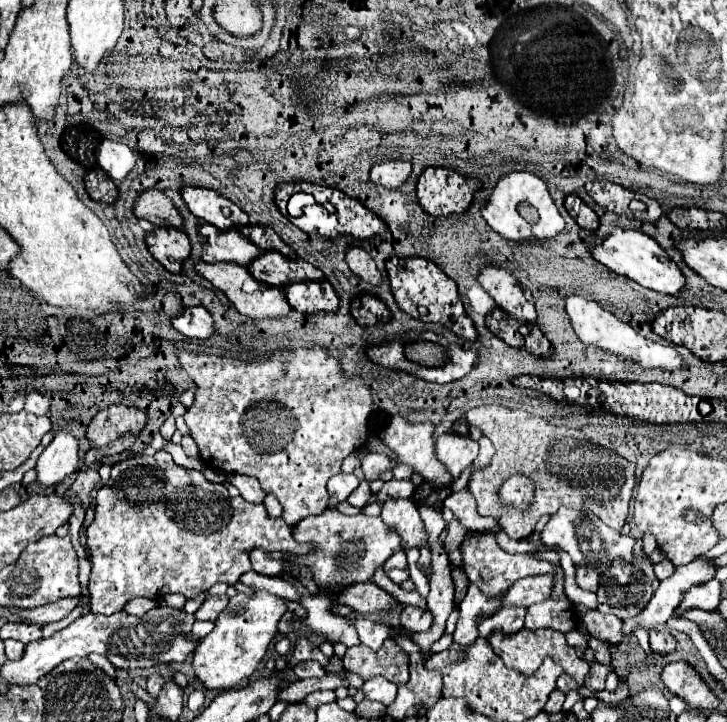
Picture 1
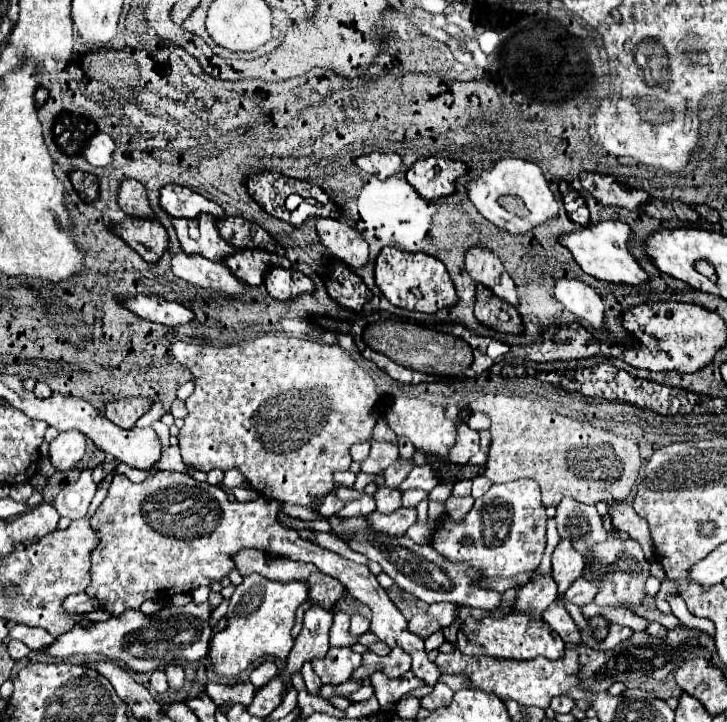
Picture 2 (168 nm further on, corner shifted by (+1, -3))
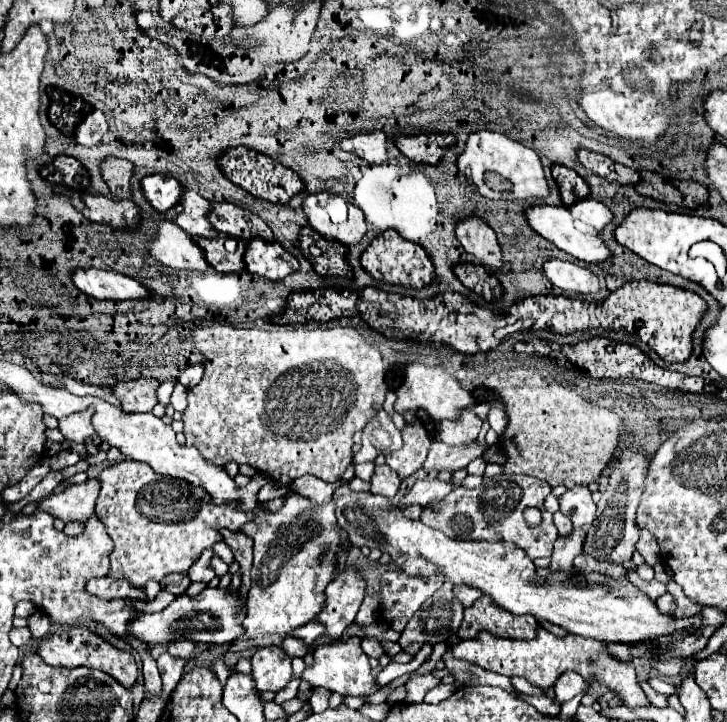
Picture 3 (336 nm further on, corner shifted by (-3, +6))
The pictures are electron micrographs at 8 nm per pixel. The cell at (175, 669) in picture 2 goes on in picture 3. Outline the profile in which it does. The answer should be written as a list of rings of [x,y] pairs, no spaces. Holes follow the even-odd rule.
[[[175,641],[175,645],[169,645],[169,653],[173,657],[183,657],[183,659],[191,657],[193,649],[195,649],[193,641]]]

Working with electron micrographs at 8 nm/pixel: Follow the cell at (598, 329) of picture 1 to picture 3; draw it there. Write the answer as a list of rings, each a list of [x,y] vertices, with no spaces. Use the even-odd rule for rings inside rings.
[[[549,259],[545,265],[545,275],[549,281],[569,293],[581,293],[581,295],[597,295],[599,293],[599,279],[593,275],[587,267],[559,261],[559,259]]]

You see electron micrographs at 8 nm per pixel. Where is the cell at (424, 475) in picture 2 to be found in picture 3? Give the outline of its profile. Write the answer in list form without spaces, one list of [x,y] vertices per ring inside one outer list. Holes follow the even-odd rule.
[[[433,441],[423,467],[425,469],[437,469],[437,471],[443,471],[443,469],[457,471],[457,469],[467,467],[471,459],[481,457],[485,449],[487,449],[487,445],[481,447],[477,443],[471,443],[471,445],[463,447],[463,449],[455,449],[451,445],[441,443],[441,441]]]

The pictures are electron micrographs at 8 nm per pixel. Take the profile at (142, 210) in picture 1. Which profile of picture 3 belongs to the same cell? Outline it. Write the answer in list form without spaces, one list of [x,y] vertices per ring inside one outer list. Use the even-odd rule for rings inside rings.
[[[109,157],[101,163],[101,173],[103,173],[103,179],[115,197],[119,197],[119,199],[131,199],[133,197],[129,179],[133,177],[135,167],[131,161]]]

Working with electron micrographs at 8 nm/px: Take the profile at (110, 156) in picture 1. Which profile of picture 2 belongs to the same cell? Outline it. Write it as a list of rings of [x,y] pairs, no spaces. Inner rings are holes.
[[[99,132],[95,134],[95,138],[91,138],[91,142],[87,142],[83,156],[91,166],[107,166],[111,162],[111,154],[115,152],[115,142],[111,140],[109,134]]]

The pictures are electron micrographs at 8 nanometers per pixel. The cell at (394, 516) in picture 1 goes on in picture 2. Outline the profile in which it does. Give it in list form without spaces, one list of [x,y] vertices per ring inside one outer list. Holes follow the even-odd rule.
[[[379,486],[373,494],[375,502],[377,502],[377,512],[381,514],[391,514],[401,506],[401,492],[399,490],[391,490],[387,486]]]

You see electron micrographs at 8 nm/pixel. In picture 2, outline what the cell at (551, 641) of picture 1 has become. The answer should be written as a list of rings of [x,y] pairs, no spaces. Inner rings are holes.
[[[505,614],[505,616],[483,616],[473,618],[467,616],[459,628],[457,648],[467,656],[495,656],[495,658],[511,658],[511,660],[531,660],[537,656],[545,656],[549,660],[557,660],[563,656],[563,640],[557,632],[553,632],[541,618],[531,618],[529,614]]]

